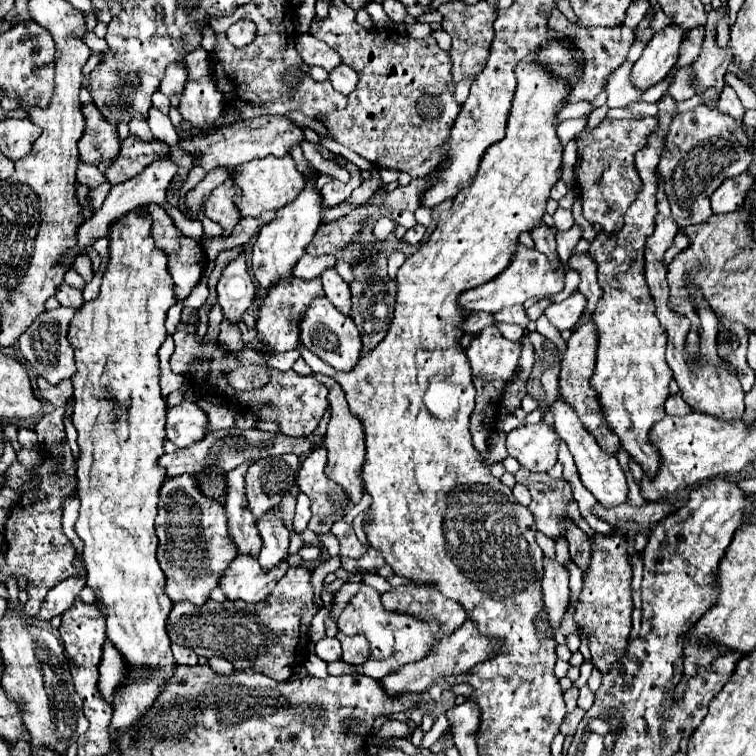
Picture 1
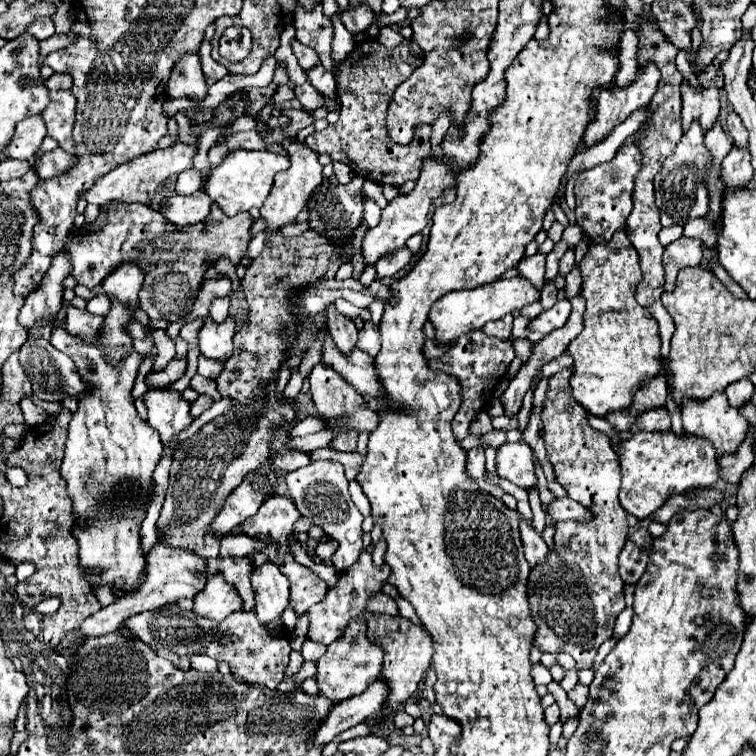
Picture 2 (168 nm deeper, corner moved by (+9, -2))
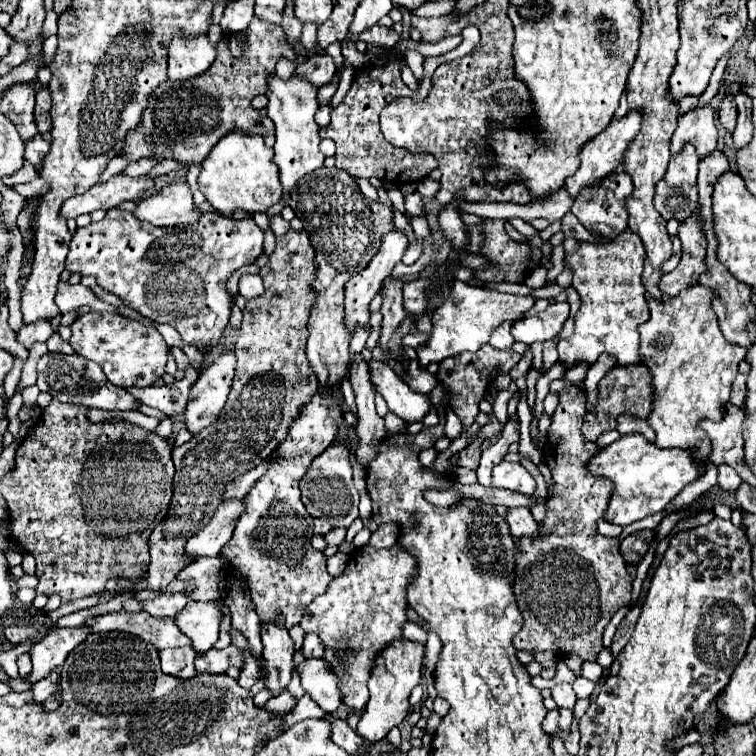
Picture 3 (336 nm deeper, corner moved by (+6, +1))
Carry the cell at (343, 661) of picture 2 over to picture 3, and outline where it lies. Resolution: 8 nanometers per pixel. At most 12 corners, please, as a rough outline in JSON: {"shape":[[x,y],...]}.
{"shape":[[322,658],[298,666],[302,688],[328,714],[342,704],[340,678]]}

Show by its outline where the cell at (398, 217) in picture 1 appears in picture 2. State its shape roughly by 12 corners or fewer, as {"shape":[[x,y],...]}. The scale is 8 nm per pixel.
{"shape":[[365,199],[365,221],[375,227],[381,219],[381,209],[375,201]]}

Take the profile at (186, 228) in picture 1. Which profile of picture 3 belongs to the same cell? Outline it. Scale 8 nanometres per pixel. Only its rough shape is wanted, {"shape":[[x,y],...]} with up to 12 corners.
{"shape":[[116,174],[62,204],[62,218],[138,200],[154,178]]}

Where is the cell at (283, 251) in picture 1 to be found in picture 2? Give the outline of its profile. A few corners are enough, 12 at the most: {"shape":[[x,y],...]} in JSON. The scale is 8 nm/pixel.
{"shape":[[297,137],[261,207],[267,235],[293,223],[321,185],[319,155]]}

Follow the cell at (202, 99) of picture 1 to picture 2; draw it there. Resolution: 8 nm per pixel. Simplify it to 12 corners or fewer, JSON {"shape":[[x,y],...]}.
{"shape":[[187,53],[171,71],[169,97],[205,97],[201,57]]}

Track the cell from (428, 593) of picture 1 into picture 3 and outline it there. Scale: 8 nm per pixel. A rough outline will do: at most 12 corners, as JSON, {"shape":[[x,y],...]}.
{"shape":[[394,640],[376,656],[356,728],[366,748],[410,714],[424,644]]}

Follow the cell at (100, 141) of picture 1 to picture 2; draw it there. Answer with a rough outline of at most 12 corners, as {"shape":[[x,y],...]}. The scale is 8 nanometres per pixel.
{"shape":[[49,91],[43,109],[47,135],[73,153],[75,97]]}

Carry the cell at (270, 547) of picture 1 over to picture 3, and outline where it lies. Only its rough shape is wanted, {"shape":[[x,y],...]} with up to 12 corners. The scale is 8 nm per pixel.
{"shape":[[282,612],[262,622],[266,688],[290,682],[294,642]]}

